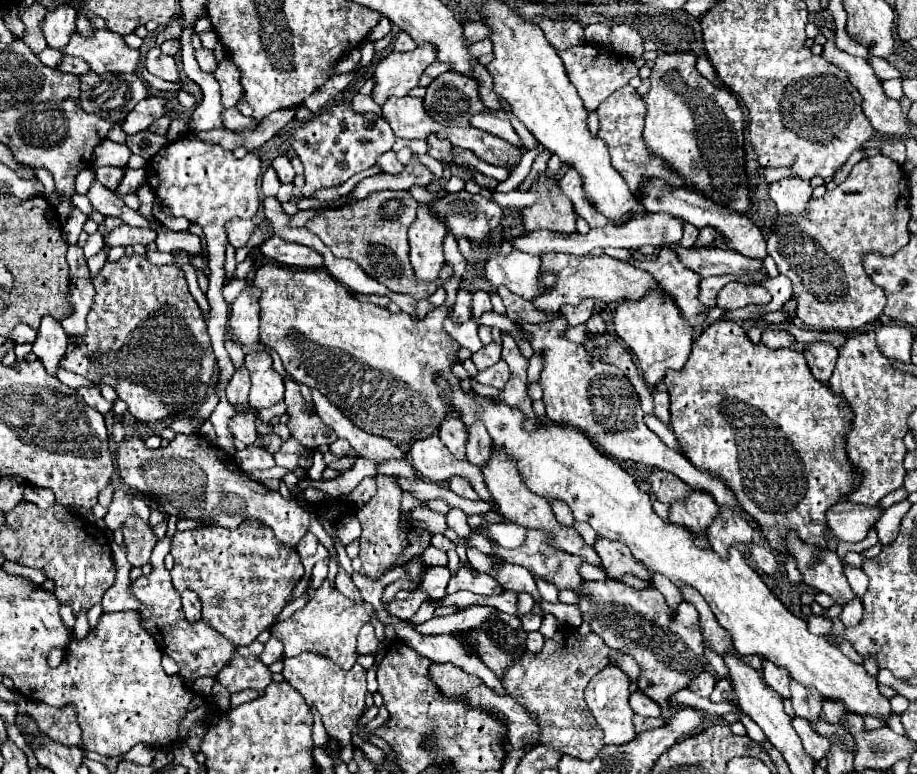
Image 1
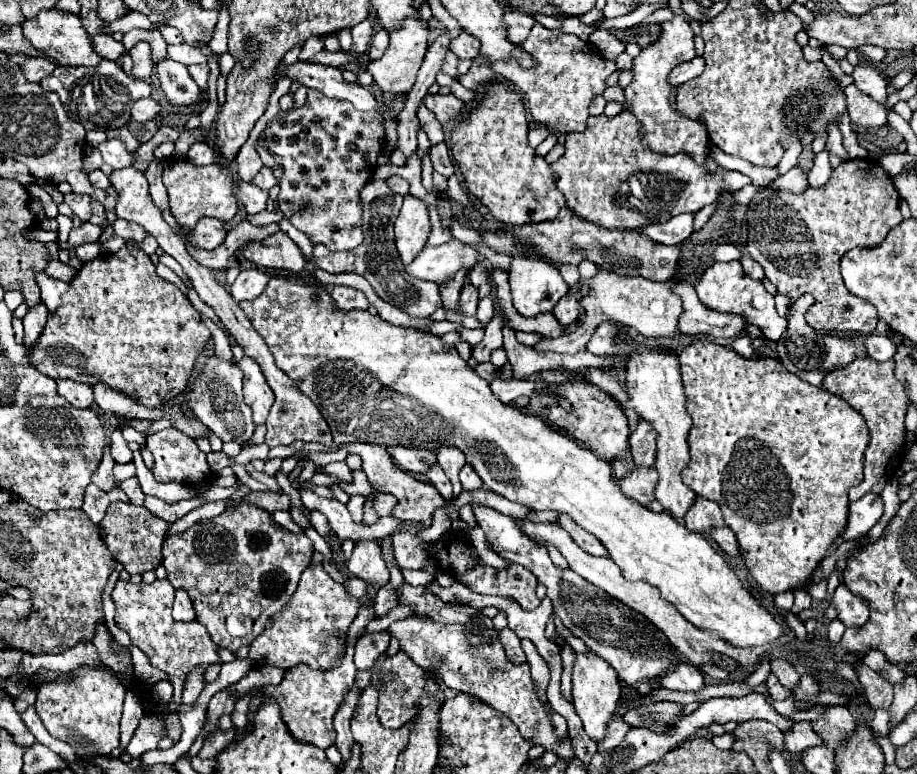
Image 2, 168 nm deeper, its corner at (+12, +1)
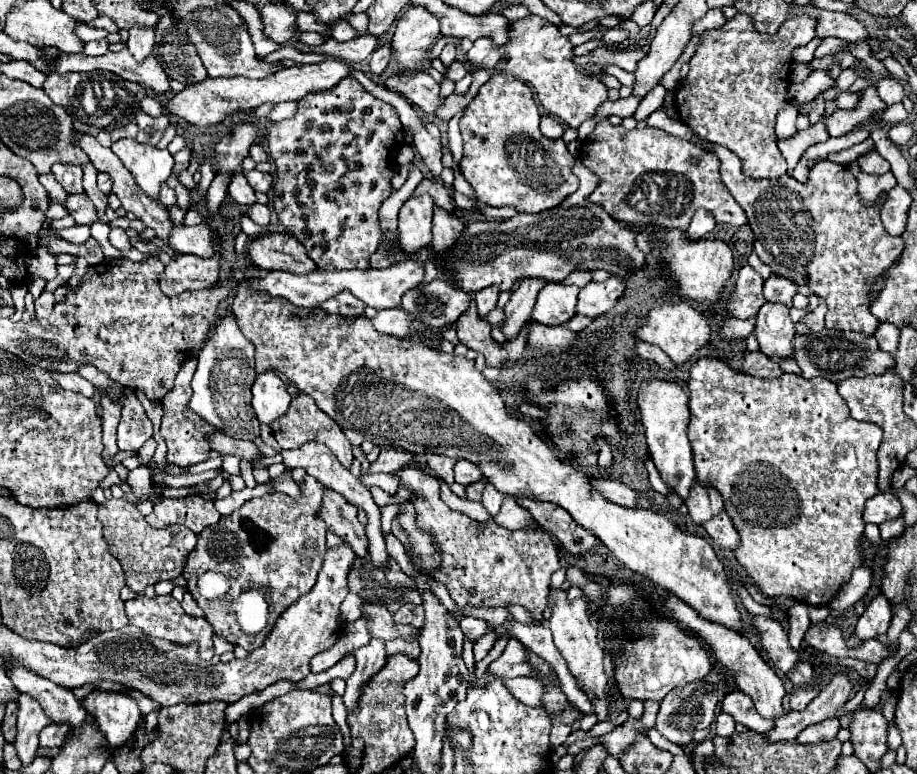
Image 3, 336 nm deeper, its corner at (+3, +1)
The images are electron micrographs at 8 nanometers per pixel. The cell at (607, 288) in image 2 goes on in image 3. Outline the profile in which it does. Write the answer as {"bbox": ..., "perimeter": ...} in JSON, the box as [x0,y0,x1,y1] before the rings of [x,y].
{"bbox":[636,301,710,367],"perimeter":[[[676,301],[676,303],[666,303],[658,309],[652,309],[644,327],[636,331],[636,337],[660,347],[678,367],[686,365],[690,359],[694,359],[704,347],[710,345],[710,327],[706,319],[686,301]]]}

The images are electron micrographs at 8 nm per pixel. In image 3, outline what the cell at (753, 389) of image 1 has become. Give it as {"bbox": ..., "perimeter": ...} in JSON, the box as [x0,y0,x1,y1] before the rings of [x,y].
{"bbox":[688,357,882,605],"perimeter":[[[704,357],[698,359],[690,369],[690,425],[688,425],[688,439],[694,453],[694,467],[696,467],[696,479],[700,483],[708,483],[720,491],[724,497],[724,509],[734,521],[734,527],[740,533],[740,543],[734,549],[738,563],[746,569],[752,583],[758,585],[758,589],[766,597],[790,597],[806,605],[828,605],[836,593],[846,585],[852,577],[852,571],[864,563],[862,553],[862,541],[864,541],[864,503],[878,493],[878,461],[876,451],[882,441],[882,429],[878,429],[874,423],[862,423],[850,417],[846,401],[842,401],[840,393],[836,391],[836,385],[832,381],[826,381],[822,377],[816,377],[814,381],[784,373],[778,379],[758,379],[746,373],[736,373],[728,367],[728,363]]]}

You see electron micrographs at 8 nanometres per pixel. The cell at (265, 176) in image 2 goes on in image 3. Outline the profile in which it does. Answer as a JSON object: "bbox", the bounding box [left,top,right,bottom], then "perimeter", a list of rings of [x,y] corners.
{"bbox":[244,169,272,193],"perimeter":[[[252,169],[252,171],[244,171],[244,177],[248,179],[248,183],[254,191],[262,191],[262,193],[270,191],[270,185],[272,185],[272,175],[270,173],[262,173],[258,169]]]}

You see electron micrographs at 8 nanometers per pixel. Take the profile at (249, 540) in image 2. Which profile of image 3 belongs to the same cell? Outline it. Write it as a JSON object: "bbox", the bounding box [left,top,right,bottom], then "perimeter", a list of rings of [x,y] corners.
{"bbox":[184,475,326,651],"perimeter":[[[306,475],[300,491],[302,495],[298,499],[284,493],[268,493],[246,501],[232,515],[204,529],[198,535],[194,553],[188,557],[184,579],[188,581],[188,591],[206,611],[206,621],[216,635],[246,651],[262,645],[280,613],[314,587],[322,569],[326,553],[326,523],[318,517],[322,483]]]}

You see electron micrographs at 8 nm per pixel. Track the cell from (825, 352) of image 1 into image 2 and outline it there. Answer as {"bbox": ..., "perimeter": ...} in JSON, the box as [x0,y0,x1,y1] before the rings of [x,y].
{"bbox":[777,295,865,385],"perimeter":[[[801,295],[797,299],[797,303],[793,305],[793,311],[789,313],[787,321],[787,333],[785,337],[781,337],[781,341],[777,343],[777,353],[781,363],[787,367],[787,371],[795,373],[799,379],[811,383],[811,385],[821,385],[825,373],[845,367],[847,361],[853,361],[853,357],[865,357],[865,345],[863,341],[855,335],[855,337],[837,337],[837,335],[827,335],[827,333],[817,333],[815,329],[811,329],[805,323],[805,311],[809,309],[809,305],[813,303],[813,297],[809,295]]]}

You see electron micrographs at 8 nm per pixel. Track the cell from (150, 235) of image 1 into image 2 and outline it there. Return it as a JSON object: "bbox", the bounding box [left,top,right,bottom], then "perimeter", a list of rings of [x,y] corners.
{"bbox":[69,223,101,247],"perimeter":[[[83,223],[79,229],[73,229],[69,235],[69,243],[71,247],[79,245],[79,243],[95,243],[101,235],[101,227],[99,225],[91,225],[91,223]]]}

